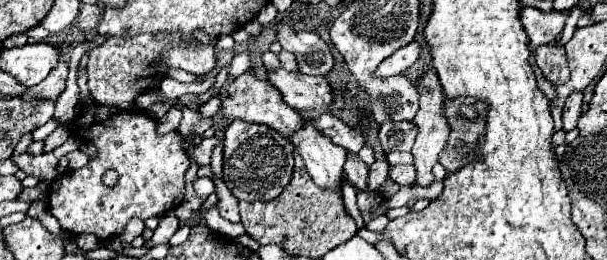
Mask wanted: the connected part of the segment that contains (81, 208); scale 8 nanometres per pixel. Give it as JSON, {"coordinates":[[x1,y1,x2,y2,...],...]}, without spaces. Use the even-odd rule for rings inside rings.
{"coordinates":[[87,100,77,120,77,136,93,142,99,154,85,168,65,172,49,186,49,208,67,232,91,232,99,240,111,240,131,218,161,216,183,202,189,158,181,146,181,136,177,132,157,136,157,122,149,114,115,110],[109,168,119,174,115,186,103,184,103,174]]}

